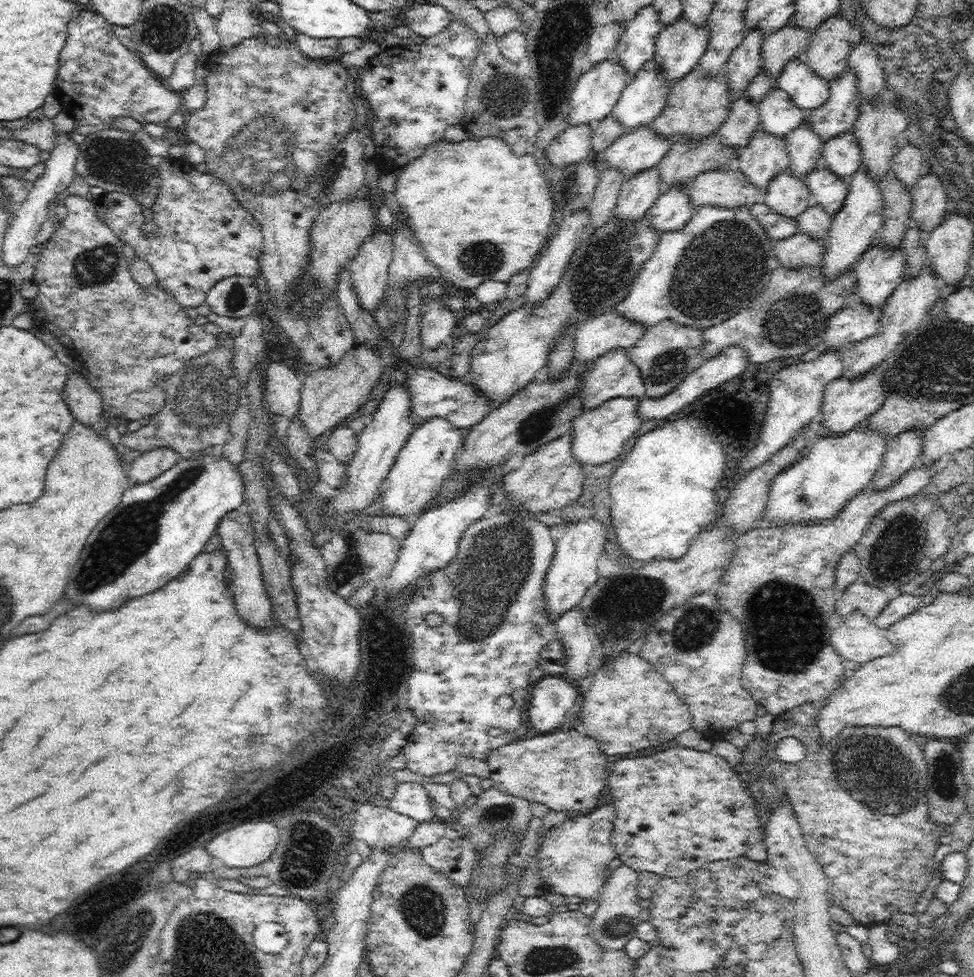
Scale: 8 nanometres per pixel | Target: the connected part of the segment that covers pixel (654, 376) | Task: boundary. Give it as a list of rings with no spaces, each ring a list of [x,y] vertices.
[[[664,320],[646,327],[640,340],[627,349],[628,358],[640,369],[645,384],[645,396],[659,399],[674,390],[685,378],[703,362],[701,346],[703,329],[684,326]]]

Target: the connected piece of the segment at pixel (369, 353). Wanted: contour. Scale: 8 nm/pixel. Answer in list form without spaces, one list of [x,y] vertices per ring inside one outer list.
[[[356,344],[352,350],[346,352],[338,364],[315,368],[302,377],[303,385],[297,417],[315,443],[323,442],[322,434],[327,435],[368,400],[372,387],[382,374],[383,361],[373,346]]]

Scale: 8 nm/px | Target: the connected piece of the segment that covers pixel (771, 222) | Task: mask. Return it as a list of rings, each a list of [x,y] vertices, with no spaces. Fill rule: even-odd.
[[[762,201],[754,204],[749,210],[759,220],[759,223],[766,230],[768,237],[774,242],[789,238],[800,231],[797,227],[796,218],[788,218],[773,212]]]

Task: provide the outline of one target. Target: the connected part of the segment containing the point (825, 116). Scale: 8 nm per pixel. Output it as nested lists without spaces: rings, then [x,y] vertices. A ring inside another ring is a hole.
[[[844,70],[840,78],[829,81],[828,100],[808,112],[809,126],[823,140],[851,130],[860,114],[861,97],[856,75]]]

